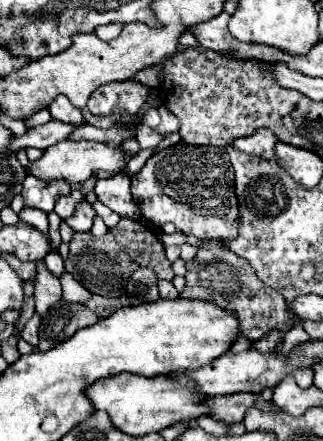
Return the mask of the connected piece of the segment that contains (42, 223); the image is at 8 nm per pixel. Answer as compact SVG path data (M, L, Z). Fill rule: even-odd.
M24 207L24 209L20 211L20 215L18 215L18 217L20 217L20 221L24 221L24 223L28 223L28 225L36 227L38 231L48 233L48 217L46 217L46 213L44 213L44 211Z

